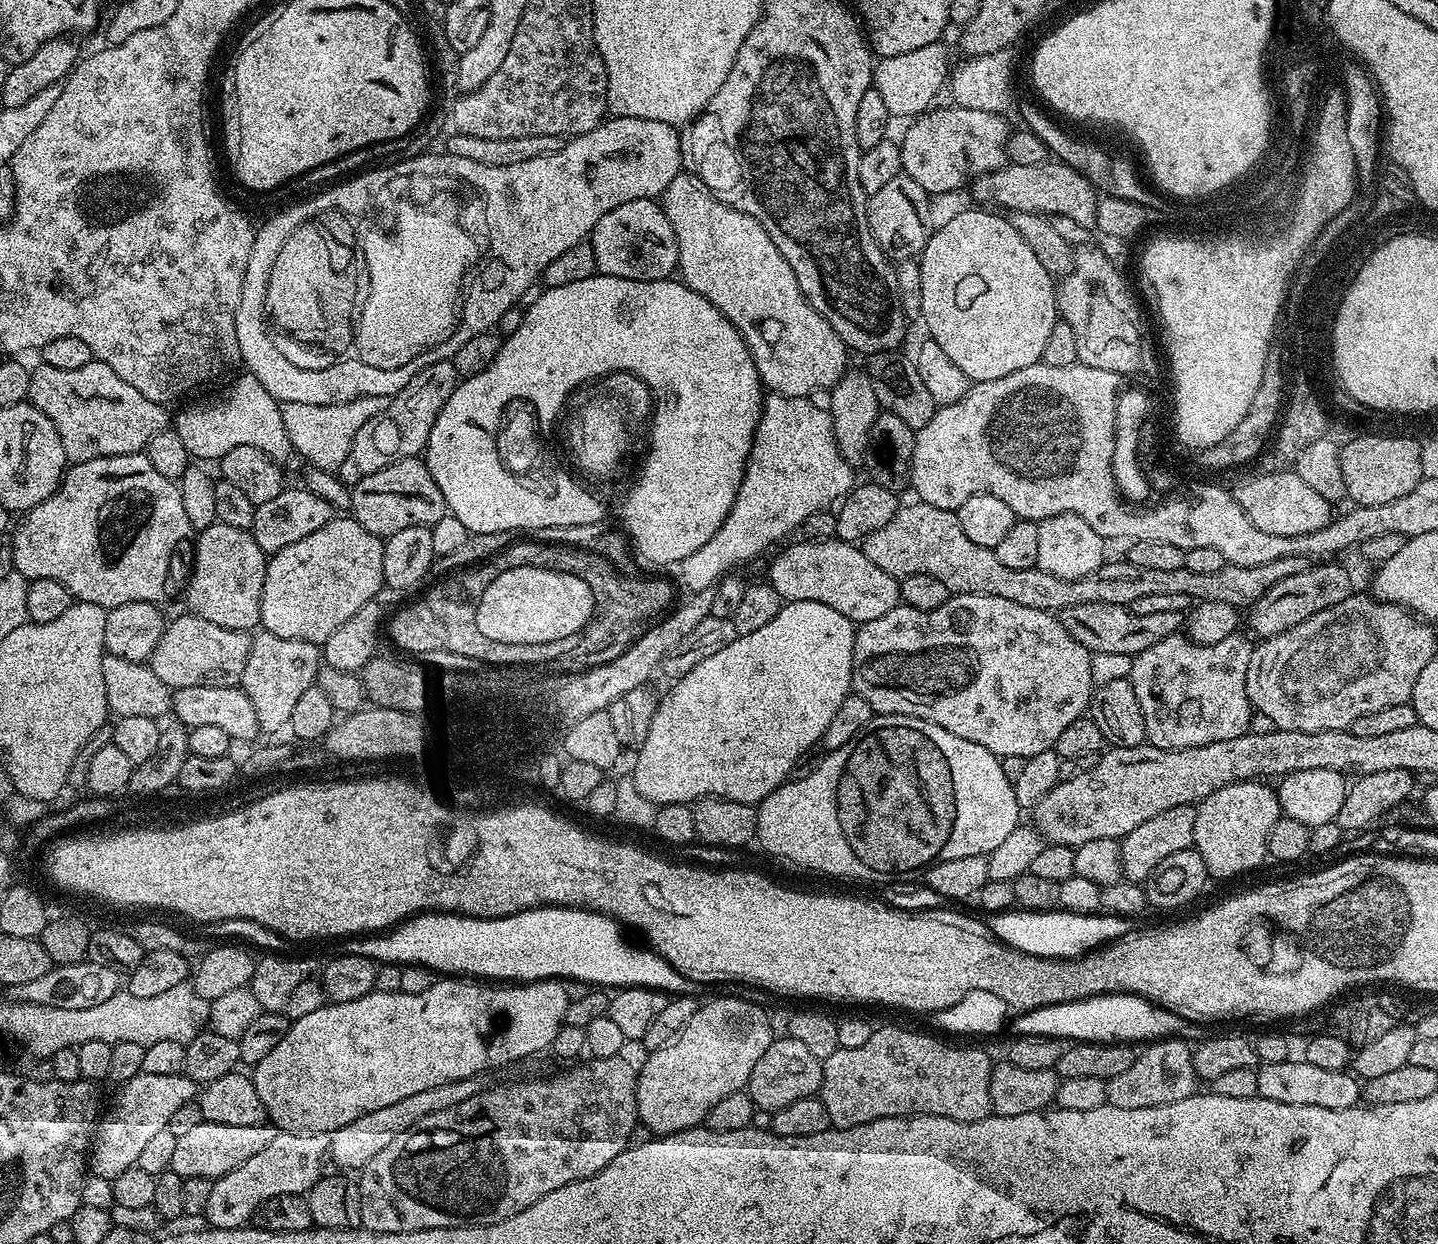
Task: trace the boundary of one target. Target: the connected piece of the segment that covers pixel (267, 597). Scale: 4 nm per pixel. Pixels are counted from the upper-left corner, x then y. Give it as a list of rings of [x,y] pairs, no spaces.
[[[333,518],[302,542],[268,556],[266,582],[262,586],[260,624],[278,638],[298,638],[322,646],[350,614],[354,614],[384,587],[382,554],[384,540],[370,534],[351,518]]]

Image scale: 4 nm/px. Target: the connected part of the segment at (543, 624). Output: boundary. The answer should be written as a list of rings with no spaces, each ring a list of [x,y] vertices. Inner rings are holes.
[[[518,566],[498,574],[494,582],[486,586],[477,603],[476,624],[478,630],[495,641],[507,640],[552,640],[552,636],[564,636],[564,632],[576,632],[588,616],[588,608],[593,609],[590,586],[569,572],[558,570],[538,570],[534,566]]]

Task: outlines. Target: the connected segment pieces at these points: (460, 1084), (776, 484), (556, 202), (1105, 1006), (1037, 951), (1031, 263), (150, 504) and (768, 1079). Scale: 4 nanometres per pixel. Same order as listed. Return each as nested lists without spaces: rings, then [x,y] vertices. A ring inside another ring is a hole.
[[[479,1079],[459,1080],[458,1082],[446,1082],[442,1086],[430,1086],[430,1090],[421,1090],[418,1094],[410,1094],[407,1098],[401,1098],[390,1106],[382,1106],[382,1110],[370,1110],[370,1114],[362,1114],[362,1118],[354,1118],[346,1126],[330,1133],[328,1142],[328,1156],[337,1164],[337,1169],[353,1168],[359,1170],[367,1166],[370,1158],[375,1158],[398,1134],[410,1130],[422,1118],[434,1114],[438,1110],[448,1110],[450,1106],[458,1106],[458,1102],[466,1102],[474,1094],[482,1091],[482,1084]]]
[[[777,392],[765,395],[760,421],[752,439],[752,449],[748,455],[748,465],[742,478],[742,486],[734,498],[734,506],[730,506],[730,514],[714,530],[714,538],[698,546],[694,554],[686,554],[678,563],[671,565],[671,579],[685,588],[685,593],[701,592],[707,588],[715,588],[720,579],[729,575],[739,564],[760,556],[767,550],[764,540],[780,540],[783,536],[795,533],[806,518],[815,512],[831,509],[833,505],[844,499],[857,483],[853,465],[838,450],[838,442],[834,438],[832,416],[826,410],[818,410],[803,396],[783,396]]]
[[[612,116],[592,132],[571,137],[560,152],[542,158],[530,158],[530,162],[517,162],[514,166],[482,166],[482,162],[469,162],[467,158],[425,154],[422,278],[419,286],[406,290],[404,300],[398,304],[400,314],[396,318],[414,320],[414,328],[428,322],[432,334],[442,334],[442,340],[434,338],[430,344],[433,356],[424,356],[423,360],[416,360],[416,364],[412,365],[408,365],[406,360],[398,366],[374,366],[370,362],[360,362],[352,346],[331,348],[327,344],[320,344],[318,340],[299,343],[288,338],[269,341],[264,334],[261,313],[263,300],[269,299],[272,274],[277,262],[277,258],[273,258],[272,268],[268,268],[266,260],[262,270],[248,270],[247,277],[242,278],[244,293],[240,296],[234,330],[238,334],[238,350],[247,375],[258,378],[266,394],[281,404],[306,402],[310,406],[334,406],[363,396],[396,396],[416,372],[421,372],[428,364],[451,358],[466,338],[474,338],[474,334],[495,329],[498,318],[521,303],[519,300],[527,294],[528,287],[543,277],[546,266],[550,266],[554,258],[566,254],[566,250],[585,243],[591,237],[602,214],[614,210],[614,206],[622,206],[622,202],[663,197],[670,182],[674,182],[674,178],[682,172],[682,136],[676,132],[679,131],[666,122]]]
[[[1108,993],[1104,996],[1092,996],[1090,999],[1075,1000],[1072,1003],[1059,1003],[1058,1006],[1036,1008],[1033,1011],[1019,1013],[1016,1020],[1011,1021],[1012,1034],[1017,1036],[1054,1037],[1059,1040],[1079,1043],[1130,1043],[1138,1040],[1152,1042],[1159,1039],[1169,1039],[1183,1034],[1187,1039],[1198,1042],[1205,1037],[1206,1032],[1199,1023],[1185,1021],[1180,1015],[1174,1014],[1152,1001],[1128,993]]]
[[[1009,910],[997,912],[991,917],[990,927],[996,939],[1029,952],[1035,956],[1050,956],[1053,958],[1079,958],[1086,952],[1091,952],[1109,942],[1115,942],[1130,931],[1129,921],[1122,916],[1097,914],[1083,916],[1063,910],[1050,912],[1026,912]]]
[[[960,212],[957,216],[950,217],[941,228],[939,225],[933,231],[930,242],[926,242],[923,252],[918,257],[922,270],[922,324],[928,327],[927,335],[934,342],[938,342],[938,346],[942,346],[942,351],[950,357],[950,362],[954,362],[954,366],[958,366],[958,370],[962,370],[962,374],[966,374],[972,382],[1006,378],[1006,374],[1014,374],[1014,370],[1026,370],[1026,366],[1041,363],[1044,359],[1046,342],[1050,338],[1050,330],[1054,330],[1058,319],[1057,285],[1054,283],[1054,278],[1046,270],[1046,266],[1038,262],[1038,254],[1034,254],[1034,250],[1026,246],[1026,238],[1022,238],[1022,234],[1013,226],[1011,219],[1007,215],[992,212]]]
[[[147,455],[103,456],[102,458],[94,458],[90,462],[71,465],[65,471],[64,481],[60,484],[58,491],[50,494],[50,498],[46,498],[46,502],[42,502],[31,508],[30,511],[23,513],[19,520],[20,525],[17,526],[16,532],[14,528],[11,533],[12,545],[14,546],[14,569],[29,582],[42,578],[62,582],[62,586],[66,586],[66,590],[76,600],[94,602],[107,609],[130,602],[159,605],[160,600],[172,600],[179,592],[181,595],[185,591],[194,559],[194,530],[190,526],[190,518],[186,518],[186,509],[182,507],[182,494],[179,487],[173,481],[162,478],[162,474],[158,474],[158,470],[154,470],[154,466],[150,466]]]
[[[784,1034],[782,1038],[773,1039],[770,1046],[766,1046],[766,1054],[758,1058],[757,1064],[748,1079],[746,1090],[754,1102],[756,1109],[777,1112],[782,1106],[791,1106],[802,1098],[816,1096],[822,1086],[823,1063],[802,1042],[793,1036]]]

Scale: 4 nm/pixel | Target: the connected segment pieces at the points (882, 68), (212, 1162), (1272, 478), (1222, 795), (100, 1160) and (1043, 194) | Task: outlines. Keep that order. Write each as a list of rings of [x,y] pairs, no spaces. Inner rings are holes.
[[[944,42],[918,46],[918,50],[909,50],[907,54],[885,56],[875,65],[872,73],[872,83],[878,90],[878,94],[882,94],[888,115],[892,118],[896,116],[915,118],[929,111],[937,103],[936,95],[943,88],[945,91],[949,80],[948,48]]]
[[[204,1119],[187,1134],[176,1137],[174,1158],[171,1171],[185,1178],[206,1178],[213,1181],[218,1176],[225,1176],[230,1170],[242,1166],[242,1162],[254,1158],[276,1137],[277,1127],[271,1122],[254,1126],[222,1126],[222,1122],[210,1122]]]
[[[1280,470],[1284,472],[1268,472],[1265,476],[1256,476],[1248,480],[1240,489],[1234,492],[1235,498],[1246,510],[1250,522],[1258,526],[1258,530],[1266,530],[1266,534],[1282,534],[1283,536],[1301,536],[1302,534],[1314,534],[1314,530],[1322,530],[1334,519],[1333,505],[1322,494],[1318,494],[1311,486],[1306,486],[1302,478],[1295,470]]]
[[[1259,779],[1240,780],[1214,790],[1214,794],[1195,805],[1194,847],[1213,881],[1243,877],[1269,859],[1270,830],[1280,820],[1282,809],[1277,789],[1268,784],[1271,783]]]
[[[146,1074],[130,1078],[116,1096],[112,1109],[101,1115],[90,1149],[91,1175],[112,1181],[122,1170],[136,1167],[142,1149],[148,1145],[158,1130],[168,1126],[170,1118],[181,1106],[193,1103],[198,1096],[198,1086],[183,1074]]]
[[[1011,162],[987,176],[977,176],[971,181],[972,196],[976,200],[989,200],[1000,210],[1036,212],[1049,218],[1065,216],[1082,222],[1082,226],[1095,229],[1098,193],[1078,170],[1059,162],[1045,162],[1038,166],[1018,166]],[[1008,208],[1008,209],[1004,209]]]

